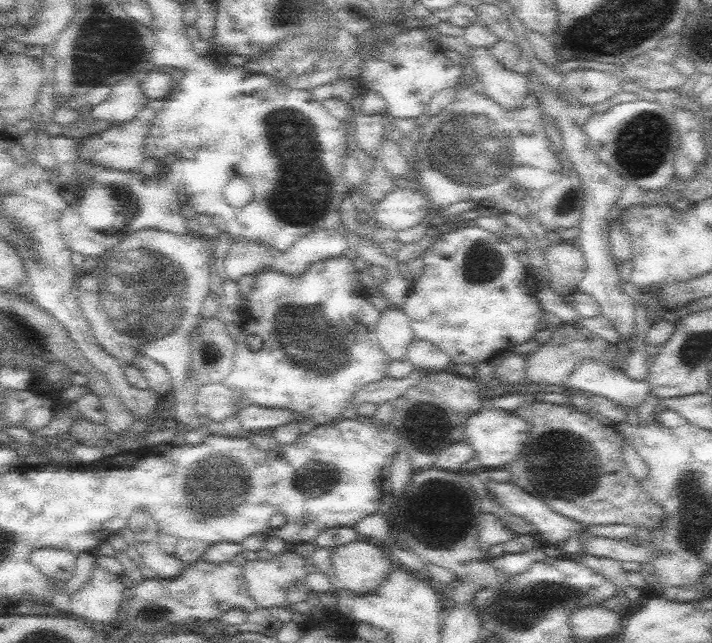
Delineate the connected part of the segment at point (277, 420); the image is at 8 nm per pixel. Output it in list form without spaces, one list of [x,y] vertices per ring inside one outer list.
[[[247,404],[243,406],[239,412],[237,412],[237,418],[239,418],[239,426],[241,426],[241,432],[247,430],[247,432],[269,432],[269,430],[275,430],[283,424],[289,424],[293,422],[293,414],[289,410],[279,410],[279,408],[265,408],[265,406],[253,406],[253,404]]]

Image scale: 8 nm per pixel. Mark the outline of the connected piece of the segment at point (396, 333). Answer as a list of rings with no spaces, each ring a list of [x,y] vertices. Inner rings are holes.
[[[385,308],[375,326],[375,340],[381,352],[389,362],[405,362],[409,346],[415,340],[409,320],[403,316],[403,310]]]

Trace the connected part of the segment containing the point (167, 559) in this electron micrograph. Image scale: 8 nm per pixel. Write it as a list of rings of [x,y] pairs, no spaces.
[[[137,542],[135,548],[139,552],[141,564],[145,568],[151,568],[161,580],[173,580],[179,574],[183,574],[183,570],[189,566],[189,564],[181,562],[179,558],[165,554],[155,542]]]

